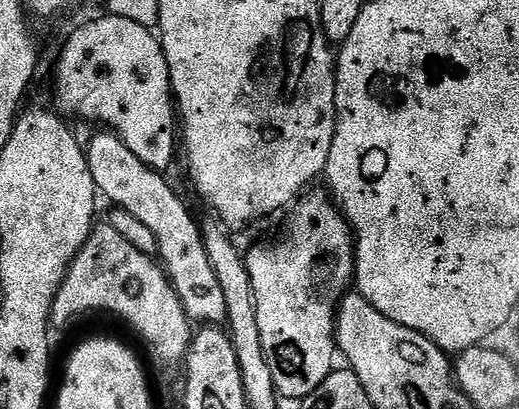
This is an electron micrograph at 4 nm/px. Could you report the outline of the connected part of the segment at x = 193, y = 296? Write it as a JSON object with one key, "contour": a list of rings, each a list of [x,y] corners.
{"contour":[[[113,132],[95,133],[92,144],[87,148],[86,159],[92,172],[94,187],[99,195],[111,203],[111,207],[128,212],[142,221],[156,236],[157,257],[174,284],[174,290],[184,304],[184,312],[198,324],[222,324],[226,321],[224,291],[220,289],[220,280],[212,272],[208,261],[208,248],[204,248],[202,227],[199,219],[190,215],[182,198],[166,183],[165,173],[153,170],[124,140]]]}

